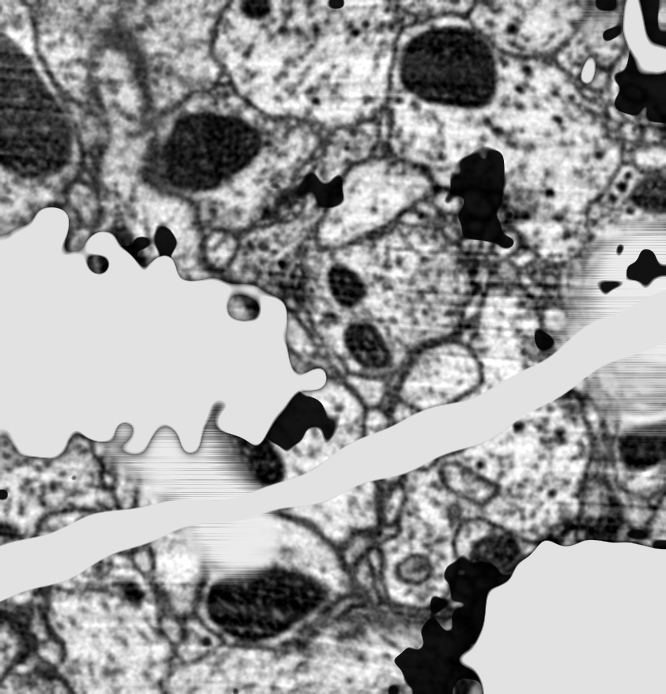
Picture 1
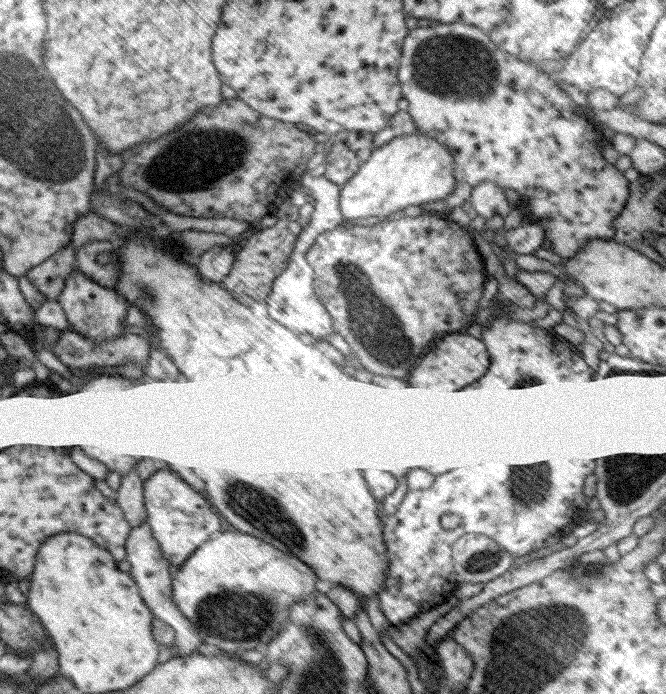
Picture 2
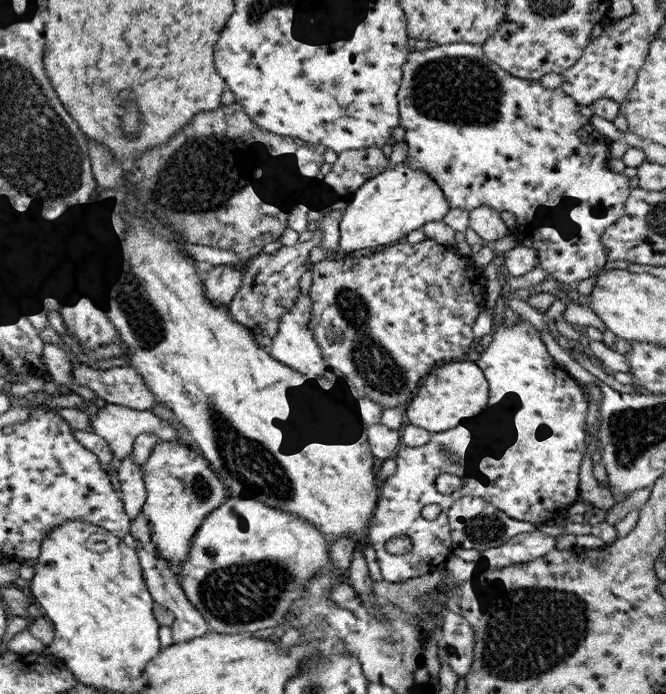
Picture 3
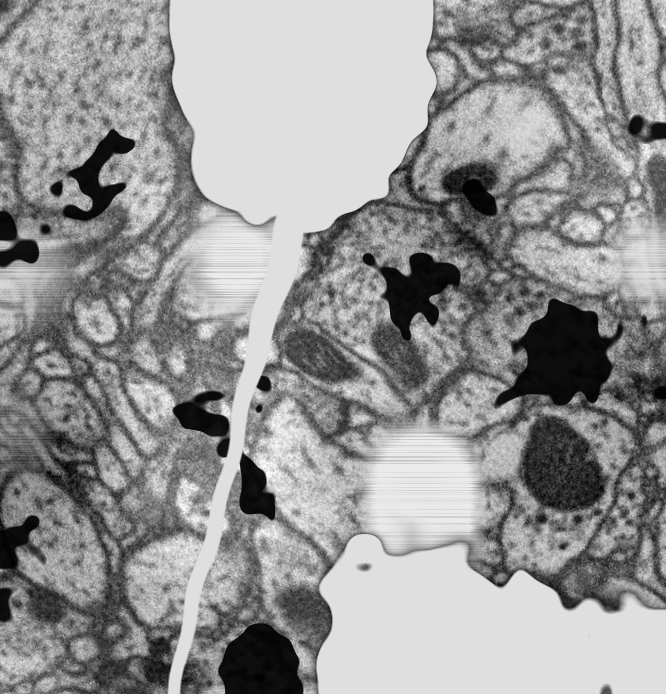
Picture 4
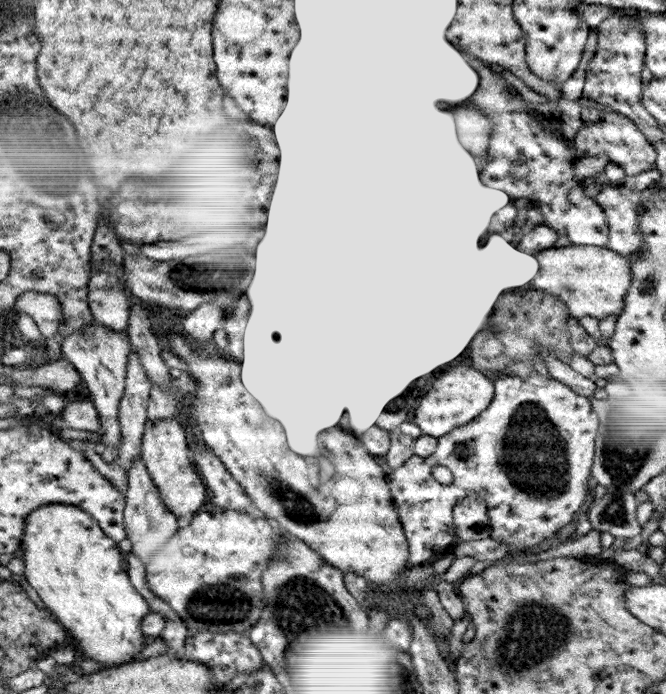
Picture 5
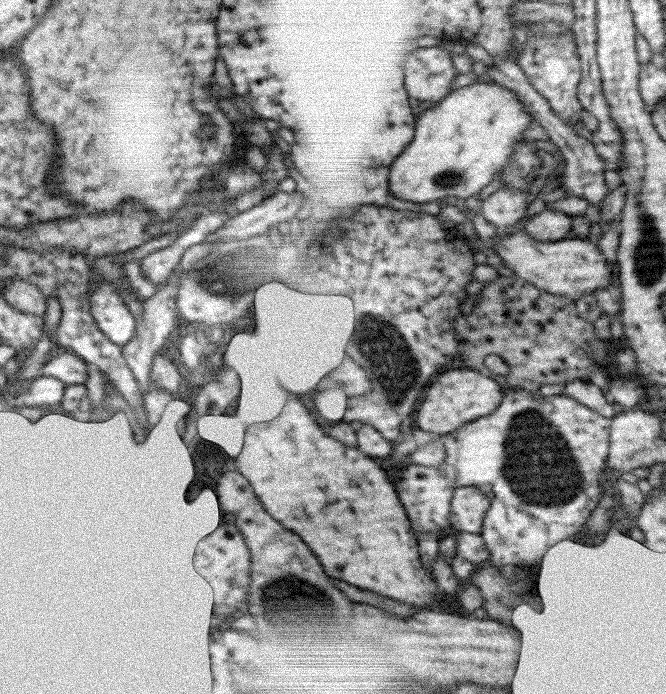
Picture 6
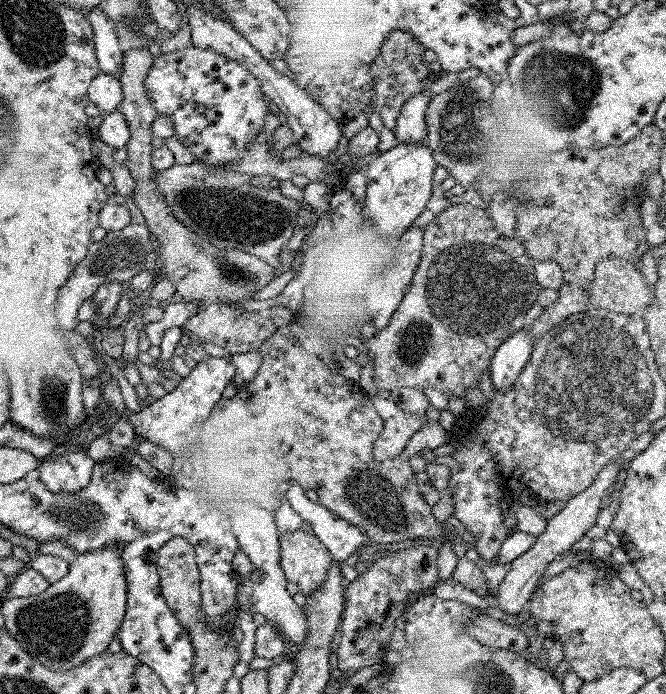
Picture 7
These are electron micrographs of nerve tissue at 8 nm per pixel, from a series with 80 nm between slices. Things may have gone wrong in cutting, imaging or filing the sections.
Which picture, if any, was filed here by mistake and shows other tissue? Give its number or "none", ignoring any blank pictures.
7

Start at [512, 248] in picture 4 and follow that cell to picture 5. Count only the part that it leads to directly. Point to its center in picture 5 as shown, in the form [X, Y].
[591, 281]

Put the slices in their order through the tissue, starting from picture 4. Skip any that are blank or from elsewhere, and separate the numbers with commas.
4, 6, 5, 2, 3, 1

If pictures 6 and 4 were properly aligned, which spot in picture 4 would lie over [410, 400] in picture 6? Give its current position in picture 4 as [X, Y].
[424, 403]

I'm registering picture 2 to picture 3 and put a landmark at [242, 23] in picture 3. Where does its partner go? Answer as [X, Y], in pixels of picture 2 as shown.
[242, 16]

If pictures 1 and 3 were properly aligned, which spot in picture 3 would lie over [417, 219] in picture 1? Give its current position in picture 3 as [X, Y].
[424, 238]

